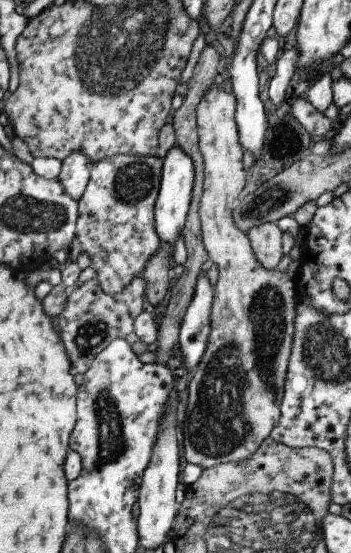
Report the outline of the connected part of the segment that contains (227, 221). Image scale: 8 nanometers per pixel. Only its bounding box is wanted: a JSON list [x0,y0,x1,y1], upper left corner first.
[182,80,299,469]

